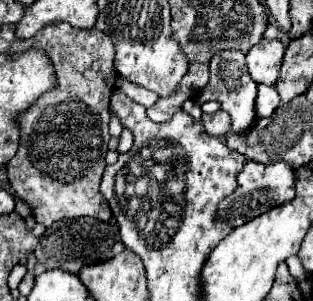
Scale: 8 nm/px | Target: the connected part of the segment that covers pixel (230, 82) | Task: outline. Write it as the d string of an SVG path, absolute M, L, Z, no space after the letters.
M220 50L210 58L210 80L200 92L200 102L216 100L222 110L226 110L232 118L232 132L242 134L246 132L254 120L254 98L256 98L256 82L250 78L246 70L246 56L240 50Z

